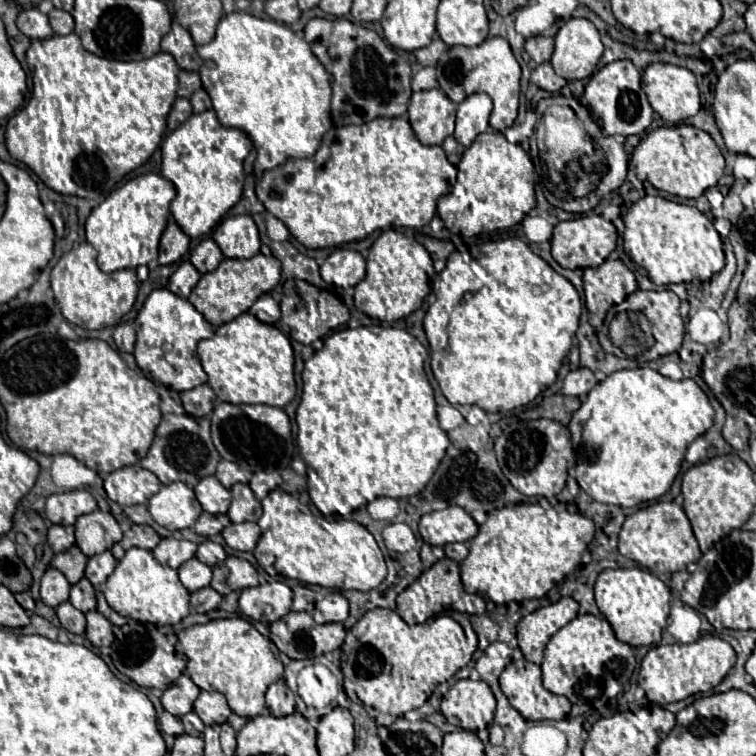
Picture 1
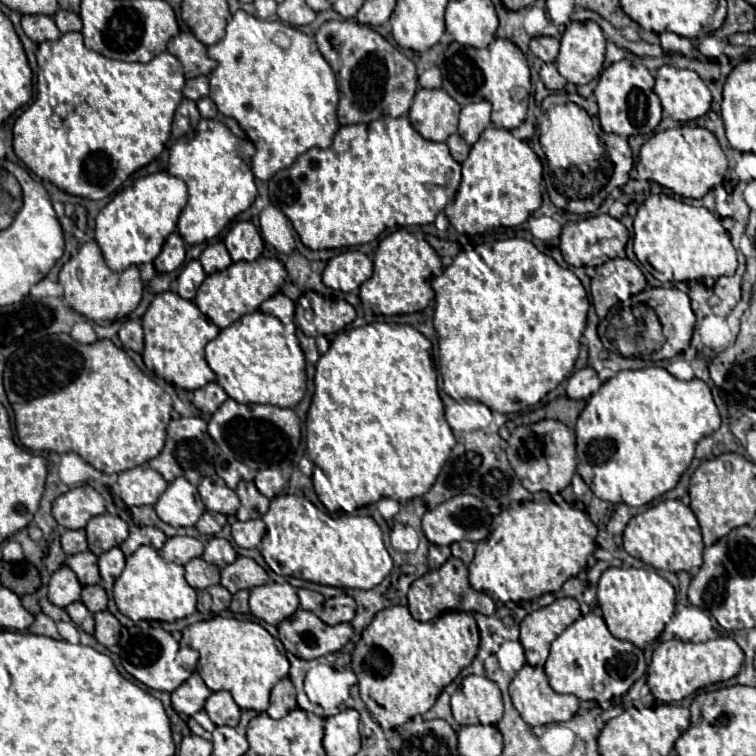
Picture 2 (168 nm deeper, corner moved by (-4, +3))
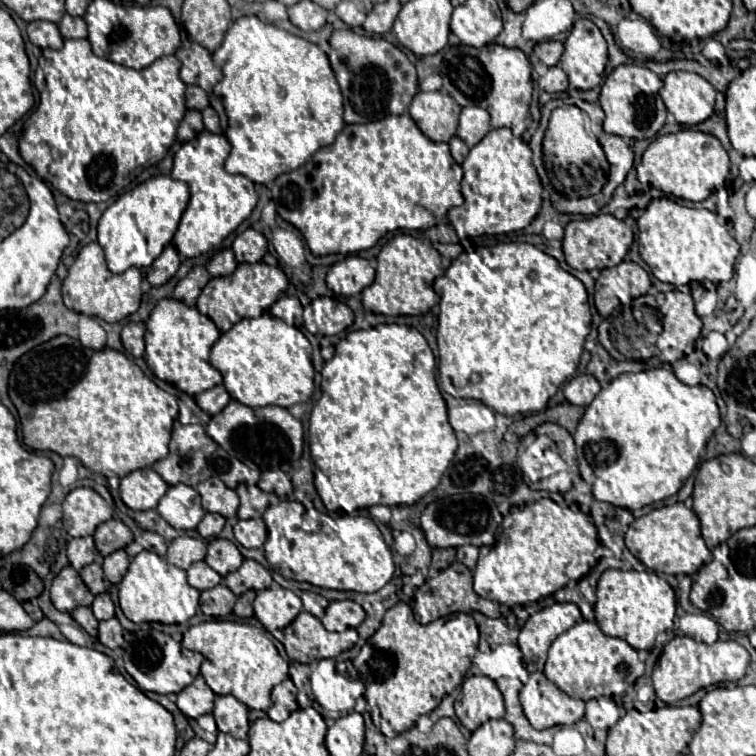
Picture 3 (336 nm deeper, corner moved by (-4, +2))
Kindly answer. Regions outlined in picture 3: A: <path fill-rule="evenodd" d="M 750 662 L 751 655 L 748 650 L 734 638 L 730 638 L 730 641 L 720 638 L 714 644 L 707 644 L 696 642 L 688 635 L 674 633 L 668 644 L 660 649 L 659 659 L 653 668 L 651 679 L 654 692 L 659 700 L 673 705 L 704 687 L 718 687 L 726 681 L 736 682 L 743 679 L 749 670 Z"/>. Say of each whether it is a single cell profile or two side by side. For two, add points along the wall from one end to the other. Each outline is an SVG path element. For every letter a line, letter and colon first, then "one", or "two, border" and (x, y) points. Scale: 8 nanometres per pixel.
A: one

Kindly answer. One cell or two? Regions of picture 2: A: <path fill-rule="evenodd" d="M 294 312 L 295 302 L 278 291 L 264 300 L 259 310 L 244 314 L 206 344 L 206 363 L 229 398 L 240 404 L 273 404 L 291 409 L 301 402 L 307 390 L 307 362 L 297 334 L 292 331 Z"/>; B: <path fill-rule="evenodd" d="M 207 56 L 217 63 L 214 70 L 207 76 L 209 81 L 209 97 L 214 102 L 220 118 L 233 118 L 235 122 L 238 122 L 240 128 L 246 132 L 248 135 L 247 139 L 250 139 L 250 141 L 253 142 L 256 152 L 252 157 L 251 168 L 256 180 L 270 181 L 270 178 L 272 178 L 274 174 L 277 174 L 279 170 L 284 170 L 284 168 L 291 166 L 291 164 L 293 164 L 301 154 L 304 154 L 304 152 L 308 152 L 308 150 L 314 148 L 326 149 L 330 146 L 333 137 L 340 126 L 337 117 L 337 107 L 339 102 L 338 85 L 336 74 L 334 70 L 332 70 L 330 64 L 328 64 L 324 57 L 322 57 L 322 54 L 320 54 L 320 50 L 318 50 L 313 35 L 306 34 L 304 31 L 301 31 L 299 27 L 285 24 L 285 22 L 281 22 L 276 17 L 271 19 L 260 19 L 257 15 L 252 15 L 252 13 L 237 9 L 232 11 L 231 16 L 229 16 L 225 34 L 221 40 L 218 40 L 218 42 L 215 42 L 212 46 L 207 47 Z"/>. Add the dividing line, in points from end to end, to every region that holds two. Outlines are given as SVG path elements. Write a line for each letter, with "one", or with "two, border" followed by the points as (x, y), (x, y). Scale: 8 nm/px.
A: two, border (259, 310), (274, 315), (291, 330)
B: one

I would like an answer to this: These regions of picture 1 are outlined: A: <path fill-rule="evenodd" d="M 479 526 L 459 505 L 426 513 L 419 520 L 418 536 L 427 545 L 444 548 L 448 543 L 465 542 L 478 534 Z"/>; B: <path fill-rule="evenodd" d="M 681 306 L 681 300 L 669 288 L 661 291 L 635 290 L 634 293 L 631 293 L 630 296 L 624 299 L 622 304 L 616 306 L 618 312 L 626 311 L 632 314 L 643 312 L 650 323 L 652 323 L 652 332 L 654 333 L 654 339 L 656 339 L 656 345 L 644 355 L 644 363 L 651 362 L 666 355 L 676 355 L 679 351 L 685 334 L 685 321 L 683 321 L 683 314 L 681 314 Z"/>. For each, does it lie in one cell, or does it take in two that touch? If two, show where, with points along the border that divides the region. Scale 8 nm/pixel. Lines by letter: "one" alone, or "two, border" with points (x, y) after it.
A: one
B: one

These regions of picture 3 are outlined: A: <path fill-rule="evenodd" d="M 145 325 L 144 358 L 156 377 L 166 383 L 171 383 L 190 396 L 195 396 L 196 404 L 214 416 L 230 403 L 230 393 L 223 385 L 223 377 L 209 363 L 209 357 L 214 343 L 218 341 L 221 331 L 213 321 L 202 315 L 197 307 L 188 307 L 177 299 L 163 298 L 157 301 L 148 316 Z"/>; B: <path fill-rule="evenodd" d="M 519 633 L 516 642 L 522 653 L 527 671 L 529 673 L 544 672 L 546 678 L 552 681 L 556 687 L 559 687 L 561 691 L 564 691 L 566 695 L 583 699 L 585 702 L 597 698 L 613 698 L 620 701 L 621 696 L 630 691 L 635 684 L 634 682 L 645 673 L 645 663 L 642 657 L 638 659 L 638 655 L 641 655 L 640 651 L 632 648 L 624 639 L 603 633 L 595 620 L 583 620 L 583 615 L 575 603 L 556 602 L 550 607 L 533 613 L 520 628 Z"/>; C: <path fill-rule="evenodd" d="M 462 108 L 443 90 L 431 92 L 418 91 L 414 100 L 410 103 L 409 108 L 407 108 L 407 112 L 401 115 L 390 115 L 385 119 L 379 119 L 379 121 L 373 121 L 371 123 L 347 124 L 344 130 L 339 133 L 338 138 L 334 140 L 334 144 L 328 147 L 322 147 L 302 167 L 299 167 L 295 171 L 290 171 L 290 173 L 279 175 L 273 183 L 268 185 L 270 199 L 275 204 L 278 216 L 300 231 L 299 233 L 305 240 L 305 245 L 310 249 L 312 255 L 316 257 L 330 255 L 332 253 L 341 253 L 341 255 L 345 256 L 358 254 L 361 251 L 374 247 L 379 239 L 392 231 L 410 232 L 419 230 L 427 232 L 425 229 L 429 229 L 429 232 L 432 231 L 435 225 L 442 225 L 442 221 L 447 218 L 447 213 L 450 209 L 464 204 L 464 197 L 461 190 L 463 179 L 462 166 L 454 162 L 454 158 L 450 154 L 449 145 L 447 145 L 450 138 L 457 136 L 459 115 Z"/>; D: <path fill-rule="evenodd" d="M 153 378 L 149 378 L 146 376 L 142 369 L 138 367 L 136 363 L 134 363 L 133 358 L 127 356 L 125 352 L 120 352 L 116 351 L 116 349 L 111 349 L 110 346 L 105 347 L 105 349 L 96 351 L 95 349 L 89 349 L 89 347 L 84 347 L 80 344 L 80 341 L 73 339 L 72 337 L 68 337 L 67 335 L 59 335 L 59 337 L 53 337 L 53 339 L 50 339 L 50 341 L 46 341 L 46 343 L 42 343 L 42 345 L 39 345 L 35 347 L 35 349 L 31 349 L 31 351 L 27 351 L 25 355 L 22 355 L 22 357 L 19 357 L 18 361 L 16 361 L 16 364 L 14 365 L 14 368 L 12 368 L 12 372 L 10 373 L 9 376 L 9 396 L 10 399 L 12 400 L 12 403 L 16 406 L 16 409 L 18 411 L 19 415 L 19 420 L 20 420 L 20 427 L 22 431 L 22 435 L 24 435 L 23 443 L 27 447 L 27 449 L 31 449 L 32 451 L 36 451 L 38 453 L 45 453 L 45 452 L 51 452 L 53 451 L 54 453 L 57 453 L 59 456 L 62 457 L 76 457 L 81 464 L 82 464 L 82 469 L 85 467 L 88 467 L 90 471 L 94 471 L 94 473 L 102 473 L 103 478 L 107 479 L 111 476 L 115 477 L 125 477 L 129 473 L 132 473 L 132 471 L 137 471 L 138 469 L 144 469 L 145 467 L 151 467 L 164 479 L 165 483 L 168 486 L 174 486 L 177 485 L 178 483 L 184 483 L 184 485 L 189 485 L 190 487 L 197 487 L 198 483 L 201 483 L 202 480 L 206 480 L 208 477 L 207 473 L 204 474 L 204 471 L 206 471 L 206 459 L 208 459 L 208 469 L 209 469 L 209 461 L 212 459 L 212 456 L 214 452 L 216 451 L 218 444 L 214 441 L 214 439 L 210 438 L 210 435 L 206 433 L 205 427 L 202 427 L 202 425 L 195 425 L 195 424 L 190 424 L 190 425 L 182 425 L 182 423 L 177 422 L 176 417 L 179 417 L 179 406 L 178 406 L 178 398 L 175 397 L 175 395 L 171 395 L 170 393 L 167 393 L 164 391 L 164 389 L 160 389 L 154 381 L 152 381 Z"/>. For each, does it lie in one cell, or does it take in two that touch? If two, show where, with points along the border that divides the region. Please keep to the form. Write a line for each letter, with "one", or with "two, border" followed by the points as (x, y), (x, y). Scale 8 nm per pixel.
A: two, border (222, 384), (215, 384), (194, 395)
B: two, border (583, 620), (579, 620), (562, 632), (549, 645), (543, 671)
C: two, border (407, 112), (415, 124), (430, 139), (446, 143)
D: two, border (176, 421), (172, 425), (167, 454), (150, 466)

